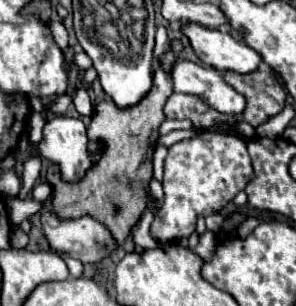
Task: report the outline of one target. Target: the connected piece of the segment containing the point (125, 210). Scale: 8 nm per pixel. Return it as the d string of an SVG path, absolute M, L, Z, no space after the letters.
M176 39L170 43L170 49L162 55L160 66L153 73L153 83L148 95L132 105L132 107L116 107L112 101L102 101L96 105L92 123L88 127L88 147L90 151L102 149L98 163L94 163L82 181L66 183L60 177L60 169L52 163L48 167L48 183L54 189L52 205L54 213L62 219L76 219L82 215L92 215L100 223L104 223L112 235L116 245L122 245L130 235L130 227L140 219L146 209L148 185L152 181L152 157L156 151L158 127L164 121L164 103L173 93L172 67L178 61L182 51L182 43Z

